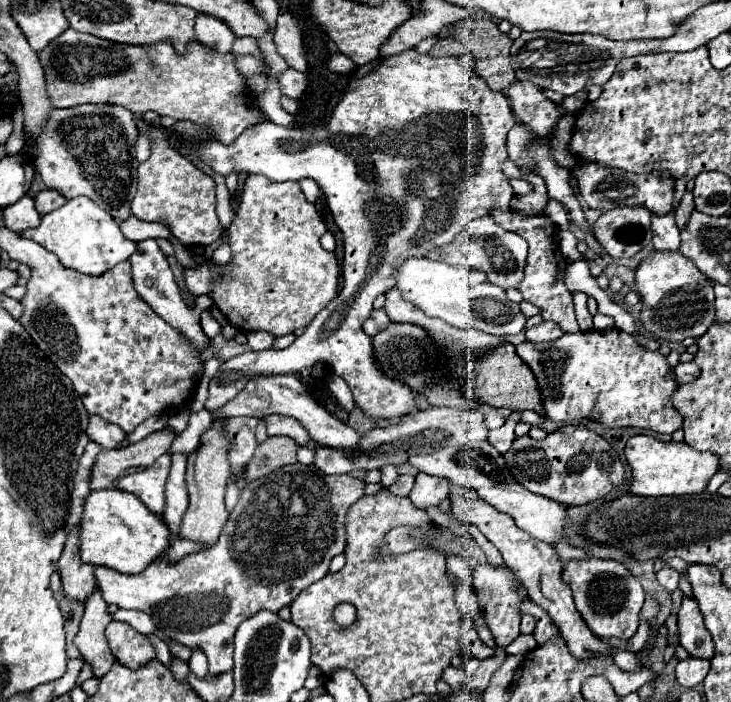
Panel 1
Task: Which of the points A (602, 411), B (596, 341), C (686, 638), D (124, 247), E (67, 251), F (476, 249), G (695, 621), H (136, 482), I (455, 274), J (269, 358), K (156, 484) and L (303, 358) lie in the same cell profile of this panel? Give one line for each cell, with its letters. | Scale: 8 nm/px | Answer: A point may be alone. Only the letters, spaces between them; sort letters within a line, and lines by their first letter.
A B
C G
D E
F
H K
I
J L

